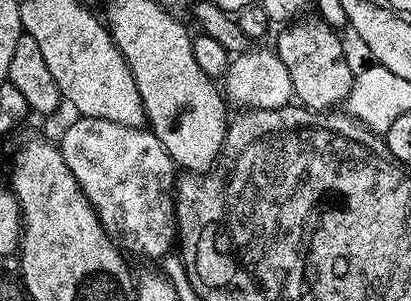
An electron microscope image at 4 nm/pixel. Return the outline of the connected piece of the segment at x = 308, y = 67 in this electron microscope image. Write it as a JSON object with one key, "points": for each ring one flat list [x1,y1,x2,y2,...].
{"points":[[312,20,296,23,288,32,273,43,276,54,281,56,281,64,289,72,293,84,293,95,298,105,316,112,331,112,346,103,353,84,356,71,343,59,343,42,338,33,325,23]]}

